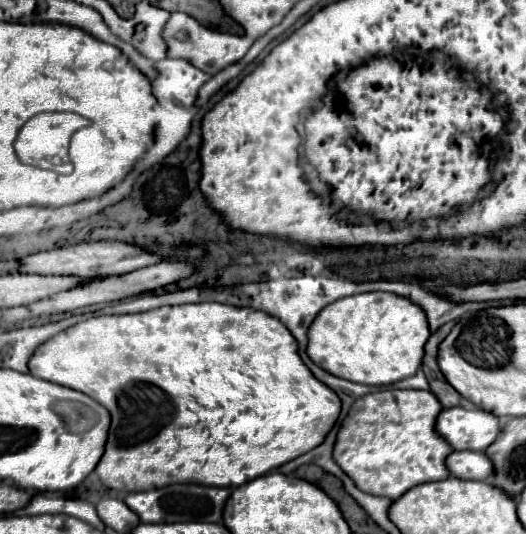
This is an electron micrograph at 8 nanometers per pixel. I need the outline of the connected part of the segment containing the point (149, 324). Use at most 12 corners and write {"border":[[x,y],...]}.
{"border":[[93,317],[31,375],[111,411],[113,491],[243,485],[339,395],[277,317]]}

